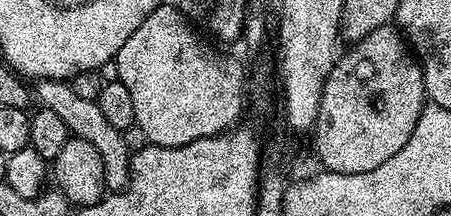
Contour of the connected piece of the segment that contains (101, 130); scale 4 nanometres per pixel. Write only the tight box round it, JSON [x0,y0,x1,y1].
[33,80,132,192]

